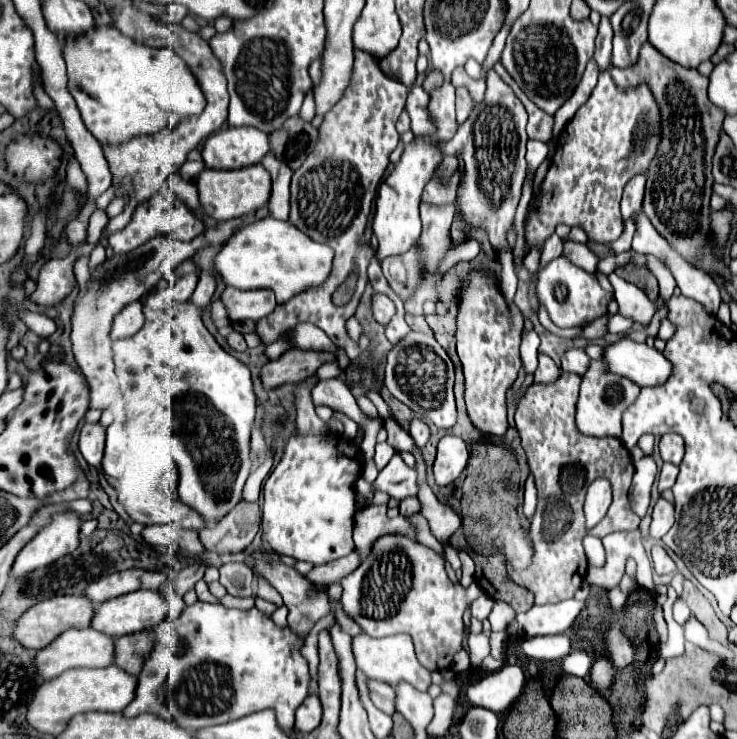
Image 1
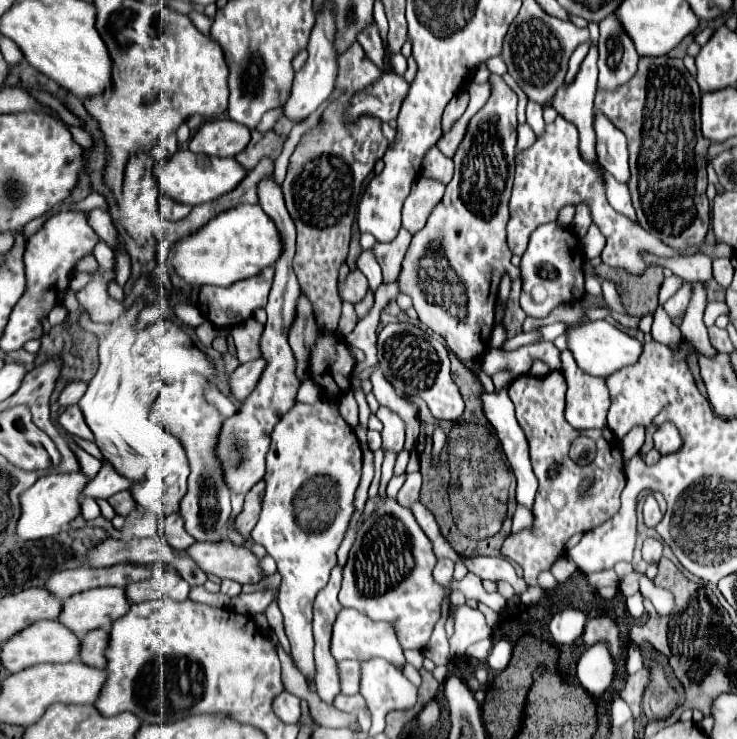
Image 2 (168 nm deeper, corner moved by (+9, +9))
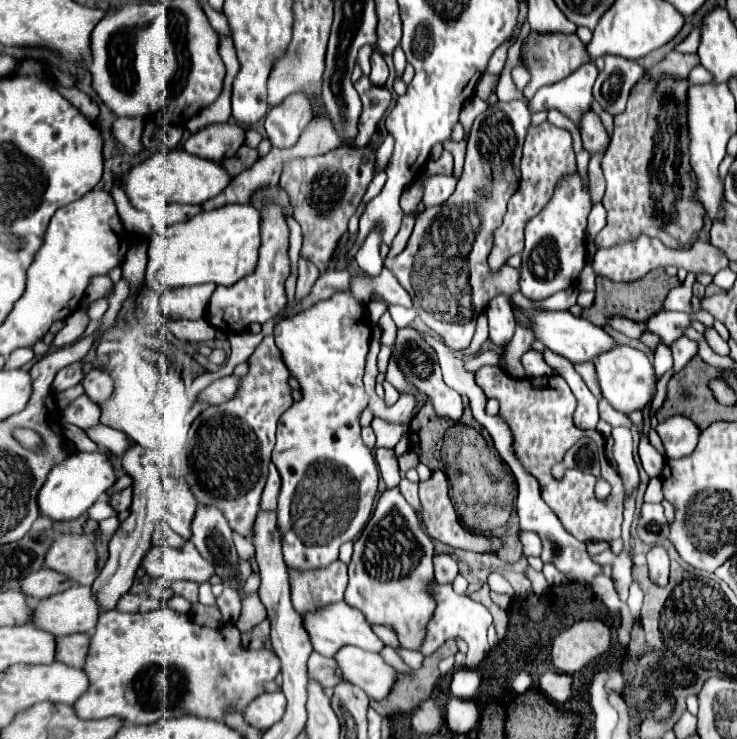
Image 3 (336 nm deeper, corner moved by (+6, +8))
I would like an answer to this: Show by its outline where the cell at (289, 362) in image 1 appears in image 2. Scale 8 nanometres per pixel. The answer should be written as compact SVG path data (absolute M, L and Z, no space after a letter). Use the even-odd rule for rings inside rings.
M263 357L239 365L235 369L235 373L231 375L231 391L233 391L233 395L237 399L241 399L241 401L247 399L253 393L255 385L259 383L265 367L267 367L267 361Z

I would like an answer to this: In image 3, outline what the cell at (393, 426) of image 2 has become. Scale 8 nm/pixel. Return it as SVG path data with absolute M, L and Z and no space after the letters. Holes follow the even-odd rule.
M400 394L394 406L368 406L368 408L374 412L374 416L380 416L388 422L402 422L402 424L409 425L414 417L414 404L416 404L414 394Z

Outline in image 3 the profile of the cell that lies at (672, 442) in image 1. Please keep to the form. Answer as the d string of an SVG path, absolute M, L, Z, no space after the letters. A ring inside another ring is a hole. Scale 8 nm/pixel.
M676 414L668 416L664 422L660 422L654 428L666 448L666 458L684 458L694 452L698 438L700 438L700 428L686 416Z

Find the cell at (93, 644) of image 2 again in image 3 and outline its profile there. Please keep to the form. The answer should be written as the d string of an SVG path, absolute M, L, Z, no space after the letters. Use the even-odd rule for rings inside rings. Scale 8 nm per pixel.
M70 634L56 638L56 660L74 668L82 668L88 654L88 634Z

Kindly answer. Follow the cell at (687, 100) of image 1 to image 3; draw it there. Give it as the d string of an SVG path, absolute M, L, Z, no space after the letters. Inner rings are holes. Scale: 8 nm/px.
M642 78L632 88L624 114L614 118L614 136L602 160L608 224L596 236L598 248L632 242L640 234L658 238L668 248L678 248L678 240L698 238L704 208L694 200L696 178L688 162L686 90L688 80Z

